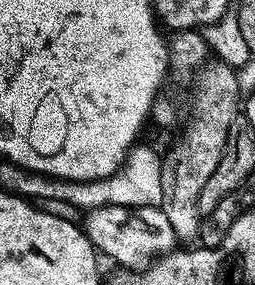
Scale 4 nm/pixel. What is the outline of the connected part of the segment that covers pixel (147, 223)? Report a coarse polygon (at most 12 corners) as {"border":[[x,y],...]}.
{"border":[[158,205],[85,210],[103,258],[142,267],[176,238]]}

